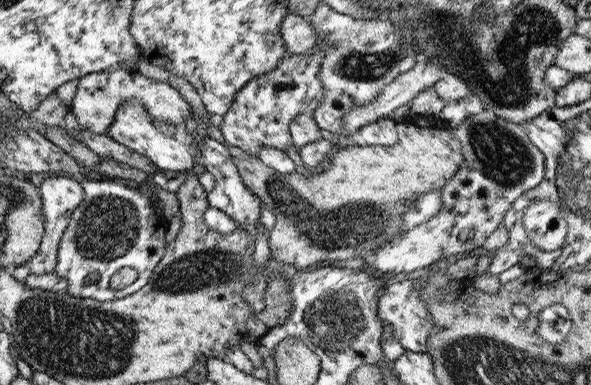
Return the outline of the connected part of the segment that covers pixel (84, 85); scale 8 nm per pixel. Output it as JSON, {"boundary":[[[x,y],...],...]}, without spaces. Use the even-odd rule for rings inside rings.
{"boundary":[[[114,69],[110,72],[97,72],[82,76],[77,84],[75,96],[69,110],[73,112],[79,126],[93,134],[103,134],[111,128],[119,106],[123,106],[129,98],[141,100],[147,114],[159,122],[171,122],[175,126],[185,124],[185,120],[195,114],[191,105],[185,101],[181,92],[167,82],[155,81],[130,69]]]}

